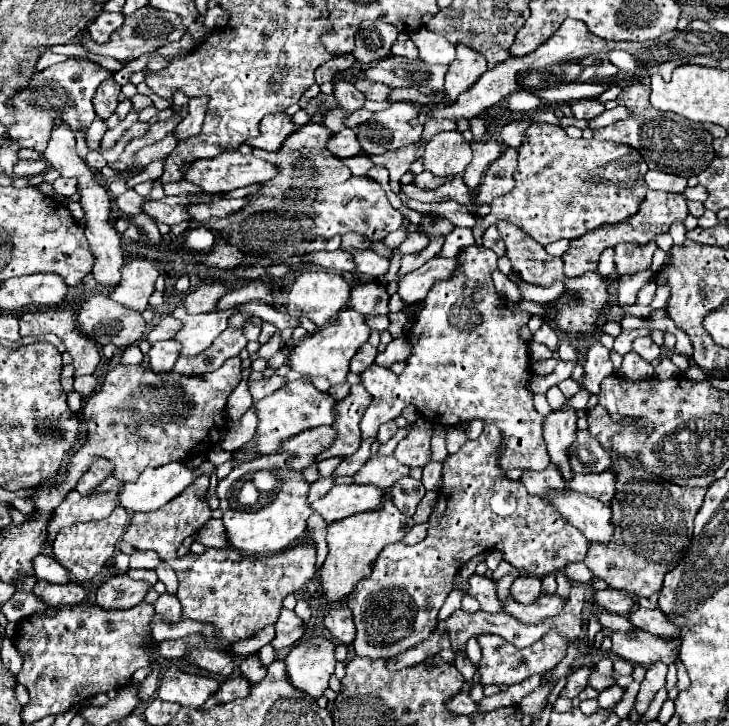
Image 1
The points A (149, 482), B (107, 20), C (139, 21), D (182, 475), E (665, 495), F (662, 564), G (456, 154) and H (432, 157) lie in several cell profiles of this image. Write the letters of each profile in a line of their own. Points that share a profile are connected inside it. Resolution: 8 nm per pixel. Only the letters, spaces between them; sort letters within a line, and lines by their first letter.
A D
B
C
E F
G H

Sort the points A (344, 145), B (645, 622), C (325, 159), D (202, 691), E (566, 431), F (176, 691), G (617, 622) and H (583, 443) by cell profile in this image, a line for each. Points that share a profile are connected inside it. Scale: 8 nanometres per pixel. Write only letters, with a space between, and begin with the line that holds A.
A
B
C
D F
E
G
H

